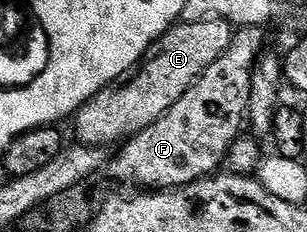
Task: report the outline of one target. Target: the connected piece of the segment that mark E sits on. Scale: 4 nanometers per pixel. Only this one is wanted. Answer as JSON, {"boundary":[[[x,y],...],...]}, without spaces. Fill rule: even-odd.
{"boundary":[[[209,18],[200,23],[181,21],[167,30],[147,50],[131,77],[102,88],[76,111],[75,141],[81,146],[108,148],[111,142],[119,143],[150,128],[150,124],[168,114],[170,108],[174,108],[174,104],[178,104],[184,93],[200,79],[202,72],[206,72],[206,68],[210,68],[210,64],[214,64],[226,48],[230,48],[233,33],[233,25],[220,18]]]}

